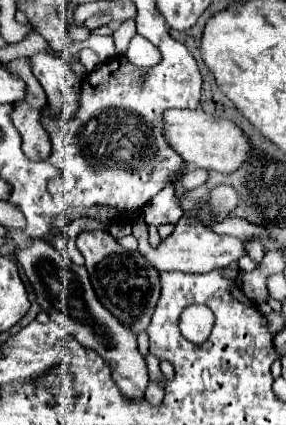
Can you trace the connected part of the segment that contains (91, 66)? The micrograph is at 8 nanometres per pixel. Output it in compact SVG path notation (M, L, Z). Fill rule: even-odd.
M88 48L81 51L81 61L85 68L87 68L88 72L94 71L94 69L97 69L101 65L97 54Z

